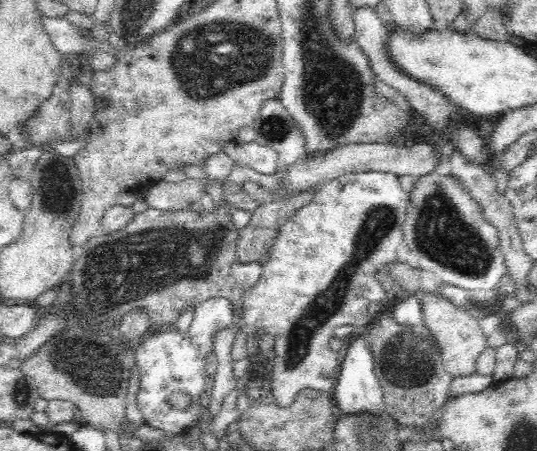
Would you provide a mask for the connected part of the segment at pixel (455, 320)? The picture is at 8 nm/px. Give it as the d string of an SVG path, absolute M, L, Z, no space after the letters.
M434 291L423 292L418 296L421 301L422 322L429 329L441 351L445 370L452 378L475 374L477 356L489 345L487 336L479 327L479 320L483 318L482 312L474 308L465 309L464 306L455 306L449 299Z

